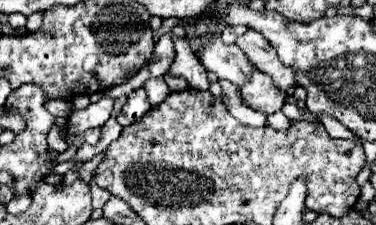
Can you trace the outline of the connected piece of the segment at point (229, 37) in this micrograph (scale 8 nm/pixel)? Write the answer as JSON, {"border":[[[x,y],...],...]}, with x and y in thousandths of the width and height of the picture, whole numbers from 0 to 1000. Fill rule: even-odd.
{"border":[[[601,111],[601,120],[590,129],[590,173],[596,173],[596,191],[622,191],[622,182],[628,182],[628,164],[633,164],[633,156],[644,156],[649,138],[660,138],[649,111],[628,111],[628,120]]]}

